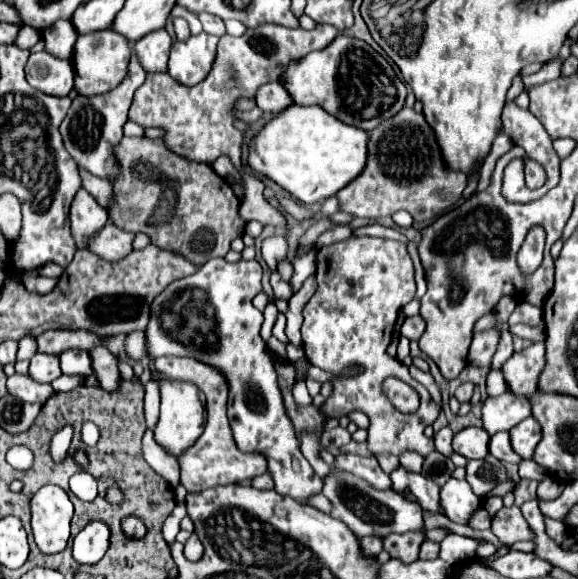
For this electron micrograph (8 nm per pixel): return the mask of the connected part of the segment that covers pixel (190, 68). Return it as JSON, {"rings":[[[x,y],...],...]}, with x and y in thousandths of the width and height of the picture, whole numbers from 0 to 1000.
{"rings":[[[356,55],[329,62],[318,73],[304,69],[291,104],[291,128],[318,149],[336,149],[349,142],[356,135],[356,124],[363,124],[370,111],[374,76],[377,66]]]}

